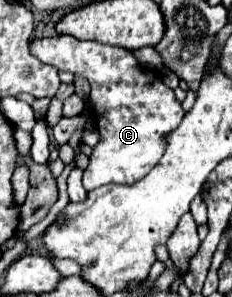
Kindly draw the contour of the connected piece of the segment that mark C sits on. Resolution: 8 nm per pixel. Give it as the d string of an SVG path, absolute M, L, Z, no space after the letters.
M56 35L34 39L30 43L30 53L42 63L78 73L90 81L90 101L94 103L100 143L94 147L90 165L84 171L86 191L108 183L132 185L162 159L166 149L164 137L180 125L184 111L180 101L176 101L174 91L166 87L150 69L140 67L132 51L96 41L78 41L70 35Z

